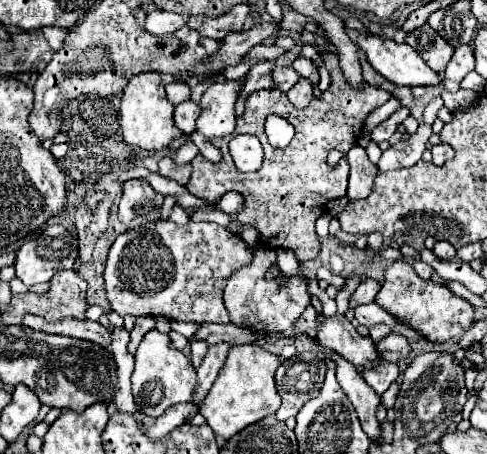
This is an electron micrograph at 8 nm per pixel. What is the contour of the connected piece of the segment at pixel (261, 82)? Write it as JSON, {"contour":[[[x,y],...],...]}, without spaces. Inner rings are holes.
{"contour":[[[258,62],[250,68],[250,72],[244,76],[244,82],[242,82],[242,90],[236,98],[236,104],[234,104],[234,110],[236,110],[236,118],[240,118],[244,114],[244,108],[246,108],[246,98],[258,90],[258,88],[272,88],[274,82],[270,80],[270,68],[272,68],[272,62]]]}

